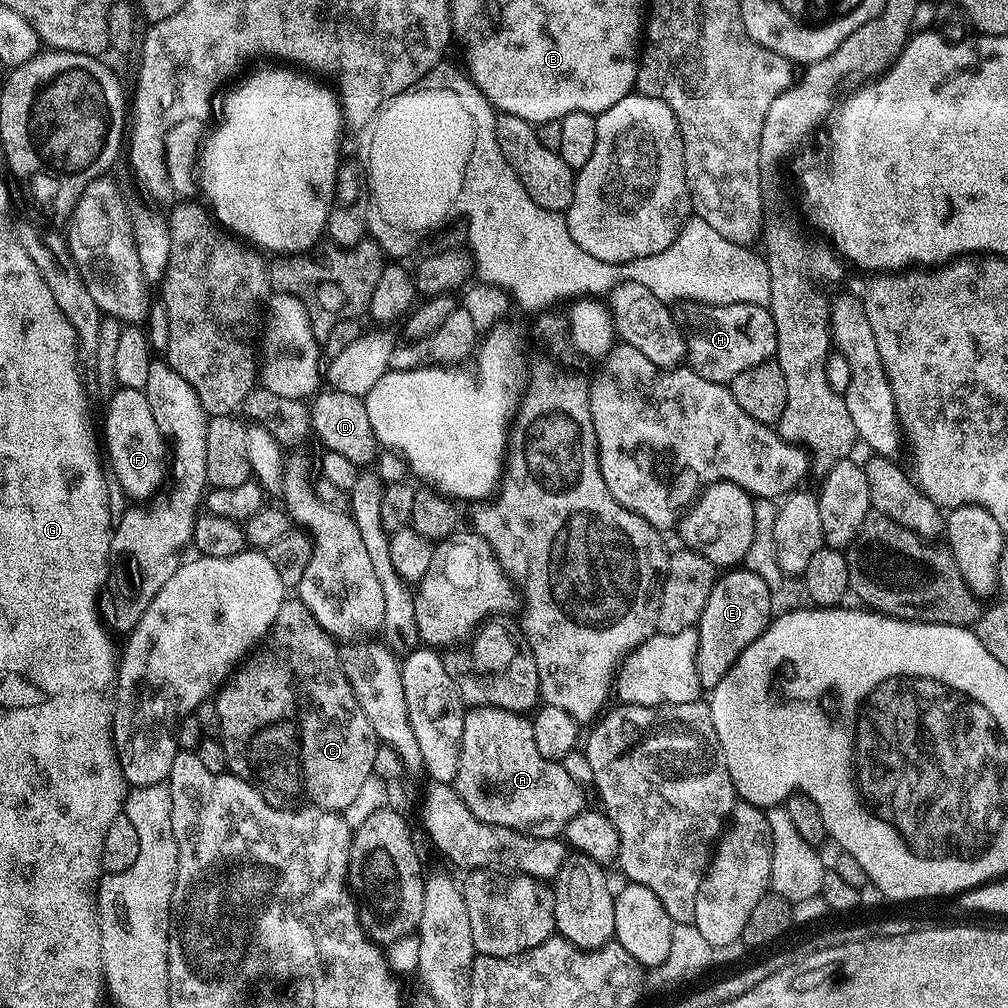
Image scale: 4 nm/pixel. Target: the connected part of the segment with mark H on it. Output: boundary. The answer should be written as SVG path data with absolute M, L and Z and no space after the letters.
M680 300L671 309L680 333L684 337L686 364L715 384L731 385L732 379L742 374L742 370L750 370L750 366L758 366L762 362L773 359L776 355L776 331L774 318L769 309L762 304L700 304L697 300Z

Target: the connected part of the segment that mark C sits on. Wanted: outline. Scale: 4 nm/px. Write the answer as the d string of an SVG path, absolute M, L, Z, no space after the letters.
M285 598L278 606L278 616L270 626L270 630L264 635L263 640L244 657L242 663L233 671L232 675L224 681L222 687L215 693L216 709L218 710L218 722L220 723L219 742L226 750L226 762L228 772L231 775L242 778L247 784L254 787L275 808L290 808L307 802L317 808L327 808L329 812L343 813L354 797L358 795L361 786L374 774L374 754L378 754L380 741L374 734L374 726L370 726L370 718L358 706L358 698L354 698L354 690L344 673L341 649L336 649L337 641L316 621L314 614L306 610L306 606L298 598Z

